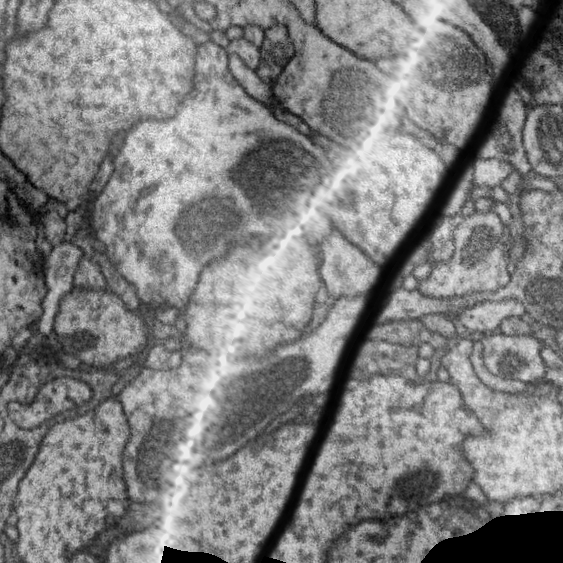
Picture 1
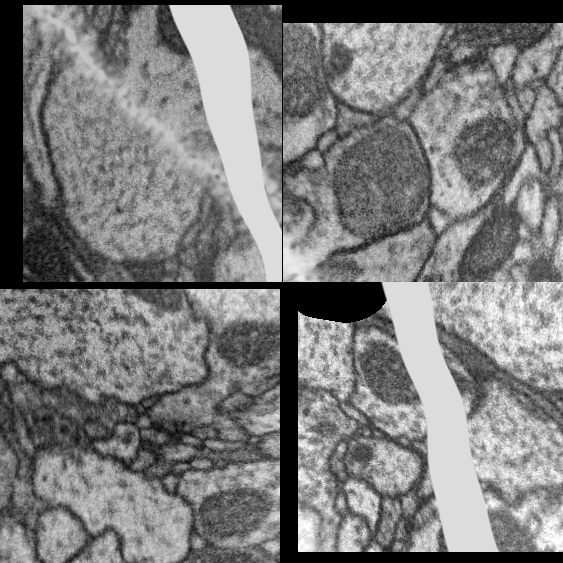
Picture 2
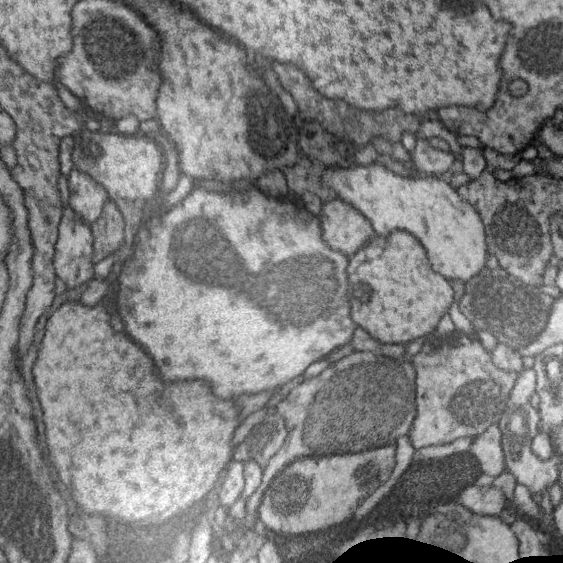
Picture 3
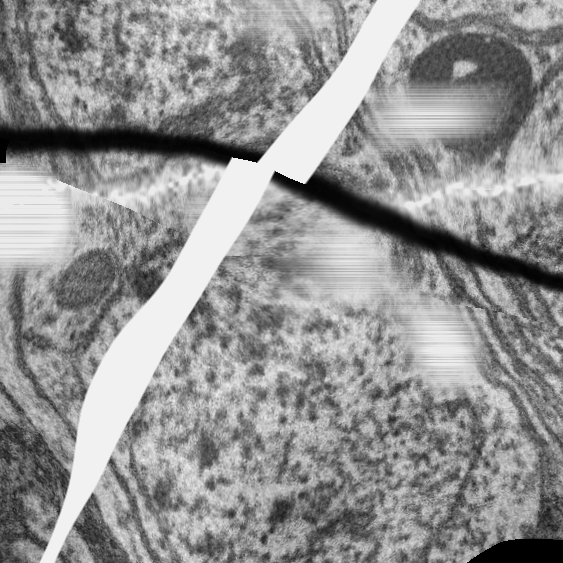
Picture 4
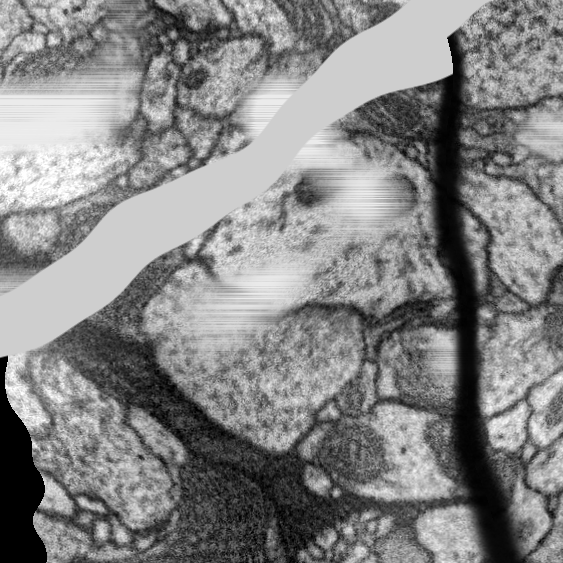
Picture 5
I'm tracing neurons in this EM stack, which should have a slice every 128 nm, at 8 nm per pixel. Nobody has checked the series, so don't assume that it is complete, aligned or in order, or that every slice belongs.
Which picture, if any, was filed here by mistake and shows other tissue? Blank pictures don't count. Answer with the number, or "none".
4

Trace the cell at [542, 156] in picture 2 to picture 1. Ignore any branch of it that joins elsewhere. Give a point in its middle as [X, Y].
[498, 136]

